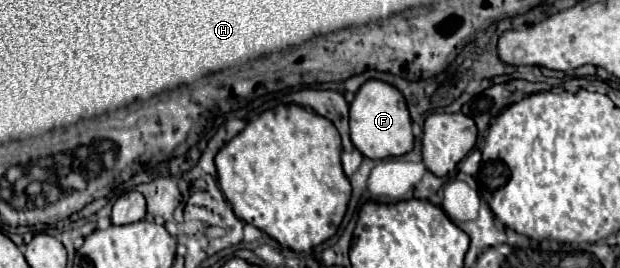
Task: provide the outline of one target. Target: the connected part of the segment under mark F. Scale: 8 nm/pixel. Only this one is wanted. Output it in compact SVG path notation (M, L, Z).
M367 80L359 88L359 92L355 94L355 100L351 102L349 126L351 126L351 140L355 148L367 158L385 160L393 156L403 156L413 150L413 132L411 132L407 102L403 94L387 82Z

